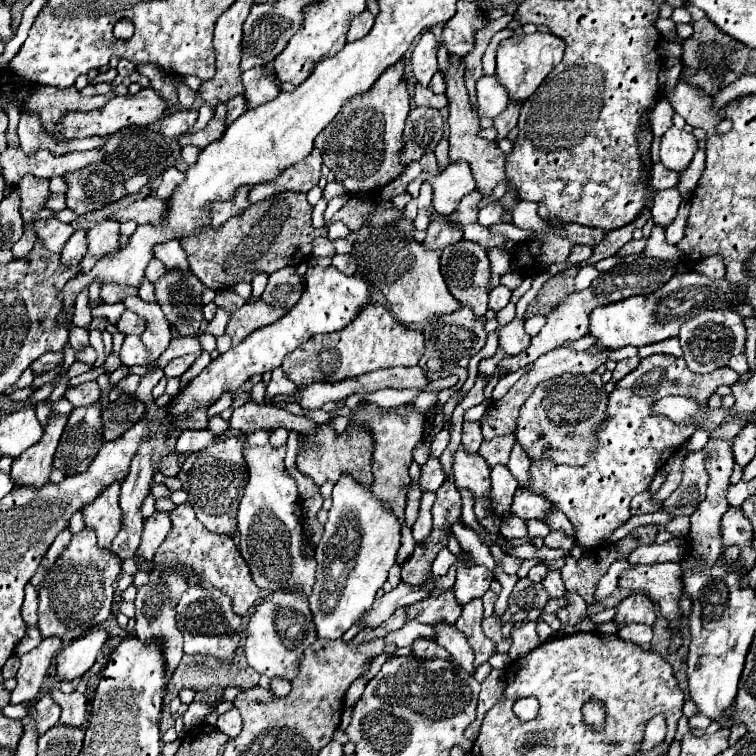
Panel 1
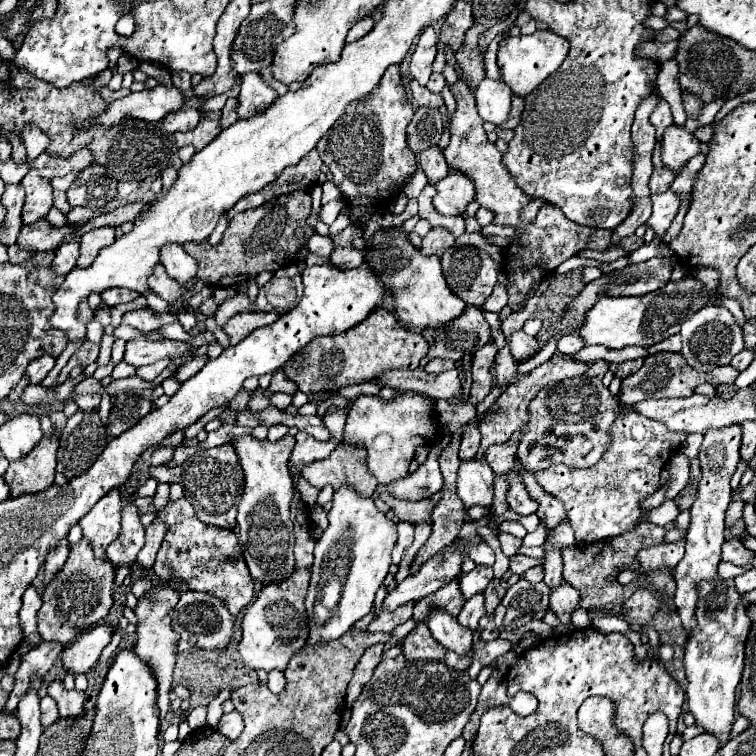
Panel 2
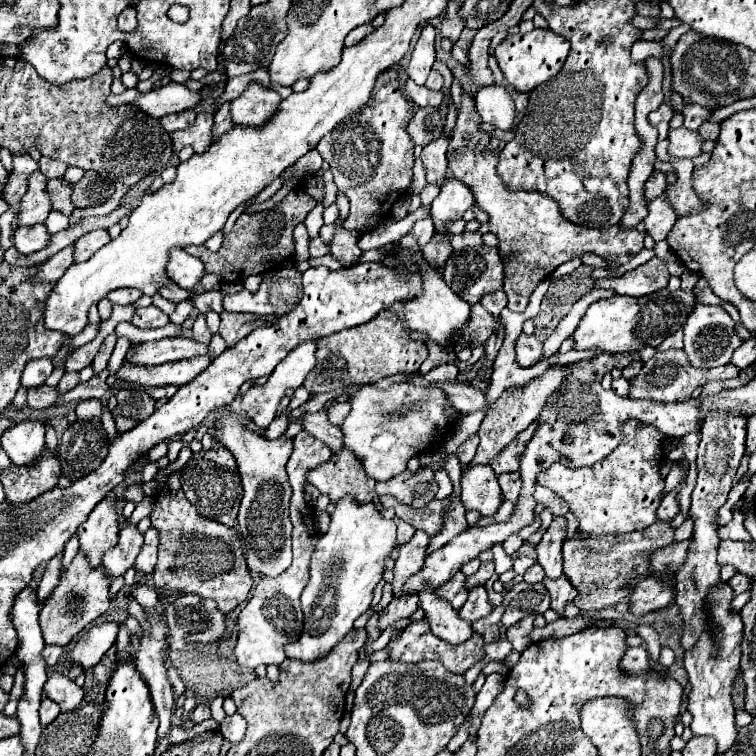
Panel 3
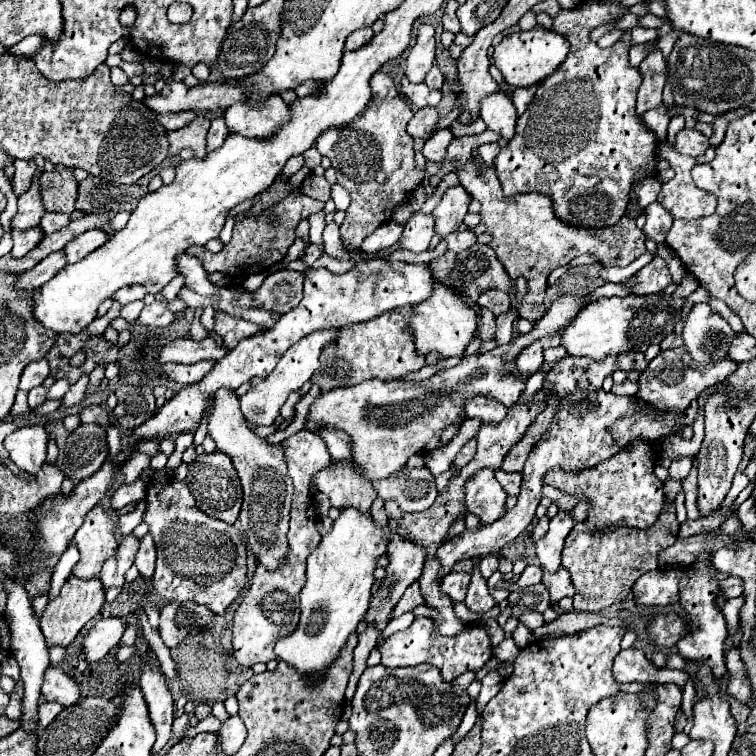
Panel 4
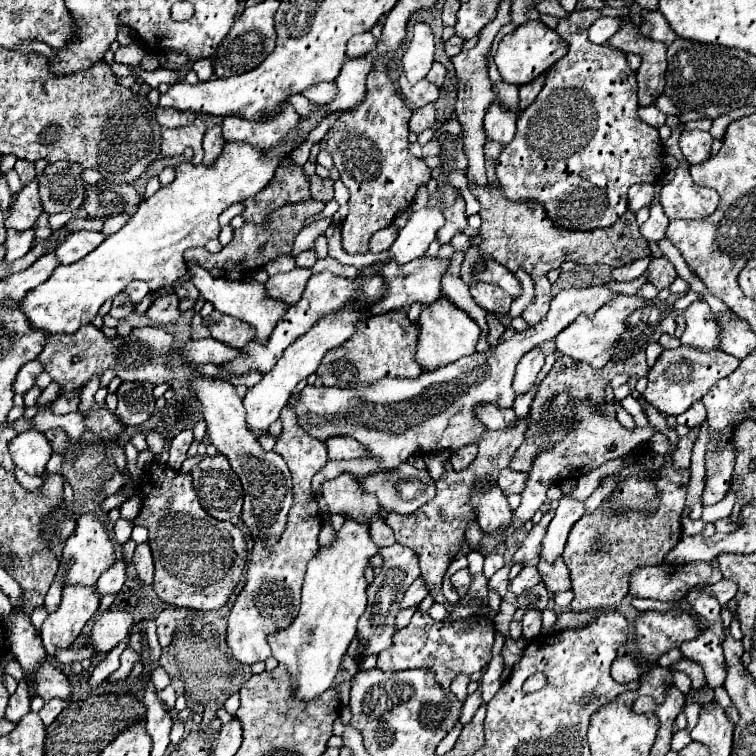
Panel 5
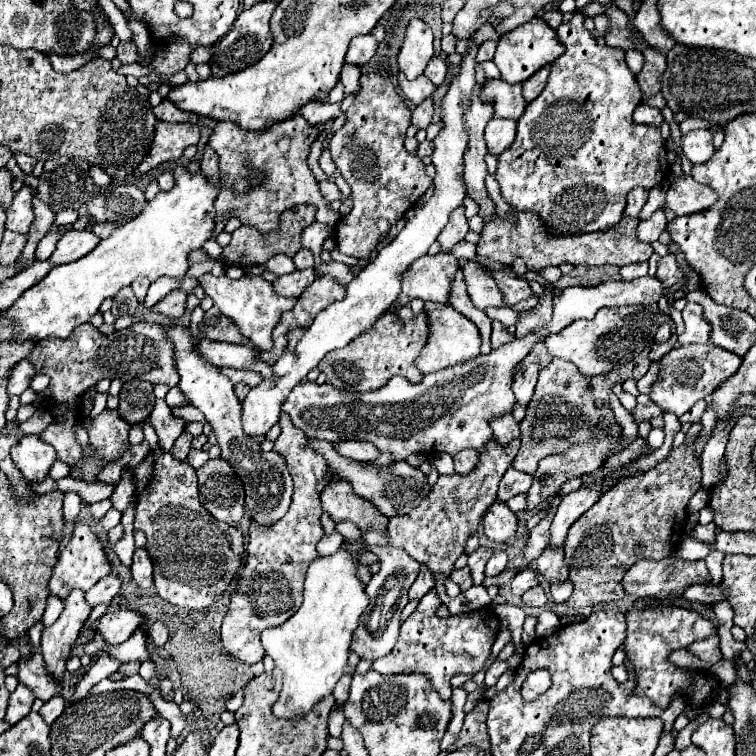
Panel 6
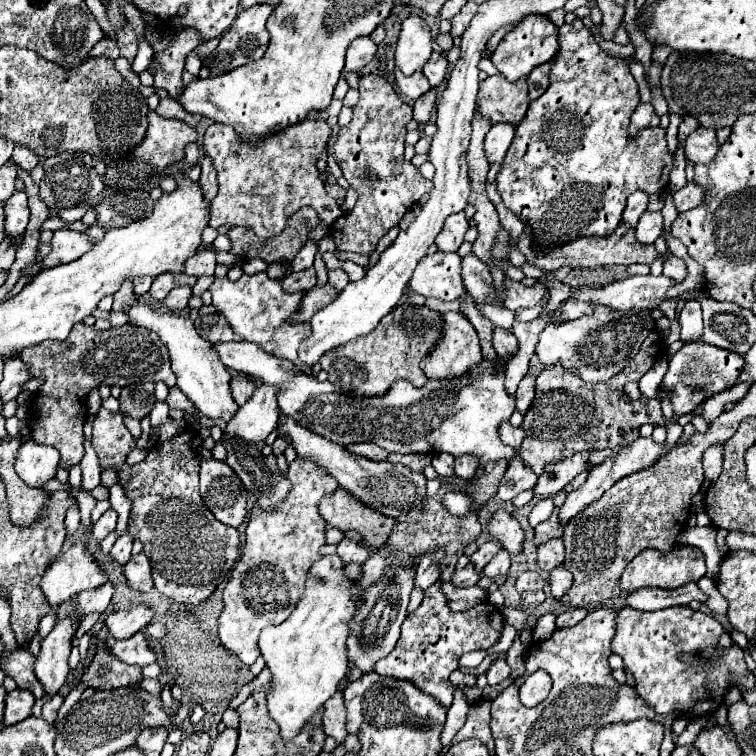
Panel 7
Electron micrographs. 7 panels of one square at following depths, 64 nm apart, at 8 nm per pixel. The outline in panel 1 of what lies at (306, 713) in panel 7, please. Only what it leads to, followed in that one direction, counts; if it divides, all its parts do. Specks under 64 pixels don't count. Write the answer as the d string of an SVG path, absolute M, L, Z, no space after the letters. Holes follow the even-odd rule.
M340 476L332 490L332 508L328 510L324 536L314 548L320 572L316 572L318 580L308 600L318 638L340 638L356 624L356 616L372 606L376 590L382 588L388 570L396 564L402 538L400 528L400 520L384 510L370 490L356 484L352 476Z

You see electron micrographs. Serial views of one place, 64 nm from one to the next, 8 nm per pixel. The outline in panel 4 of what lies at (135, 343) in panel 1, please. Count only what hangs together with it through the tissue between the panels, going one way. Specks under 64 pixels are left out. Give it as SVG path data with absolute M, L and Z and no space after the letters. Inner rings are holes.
M178 338L168 340L158 348L156 360L160 364L164 362L178 362L178 364L194 364L200 360L220 360L228 350L218 348L212 338L206 338L202 342L196 342L192 338Z

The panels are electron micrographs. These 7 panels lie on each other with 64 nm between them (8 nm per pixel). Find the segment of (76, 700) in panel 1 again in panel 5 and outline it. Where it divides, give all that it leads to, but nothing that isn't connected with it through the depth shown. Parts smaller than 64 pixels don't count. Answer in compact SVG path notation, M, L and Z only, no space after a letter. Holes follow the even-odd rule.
M44 662L36 670L36 680L34 680L38 696L42 696L46 702L52 698L60 700L70 700L72 698L72 686L66 674L52 662Z

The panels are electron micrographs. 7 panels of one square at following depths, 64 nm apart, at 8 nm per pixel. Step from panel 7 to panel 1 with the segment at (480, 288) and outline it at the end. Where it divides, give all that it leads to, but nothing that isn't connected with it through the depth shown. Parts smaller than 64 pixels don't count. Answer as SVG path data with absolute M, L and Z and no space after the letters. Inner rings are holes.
M496 286L492 292L490 292L490 308L494 310L494 312L500 312L508 302L510 302L510 296L512 296L512 292L506 288L506 286Z

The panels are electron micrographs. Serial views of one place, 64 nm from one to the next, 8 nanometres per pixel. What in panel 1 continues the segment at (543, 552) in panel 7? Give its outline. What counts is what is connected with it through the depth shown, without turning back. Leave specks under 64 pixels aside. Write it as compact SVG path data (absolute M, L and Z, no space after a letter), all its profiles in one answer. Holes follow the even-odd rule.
M566 592L564 598L568 598L570 604L568 604L564 610L558 612L558 618L560 618L562 626L566 626L566 624L574 626L574 624L578 624L580 620L584 620L584 618L588 616L588 612L586 612L586 602L584 602L580 596L576 596L576 592Z

